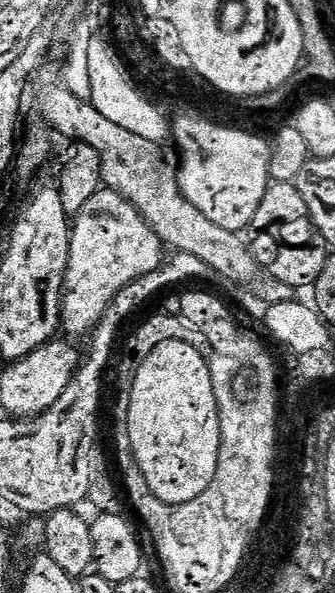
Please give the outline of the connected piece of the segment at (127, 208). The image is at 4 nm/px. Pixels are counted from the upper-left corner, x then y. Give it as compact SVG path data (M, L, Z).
M100 190L94 194L90 201L83 206L80 213L75 216L71 224L69 233L69 261L67 262L67 274L65 275L65 299L61 301L61 328L69 336L85 336L88 337L93 332L100 319L103 318L104 311L107 310L108 304L125 286L135 282L136 279L143 278L144 275L151 274L163 263L163 245L161 239L155 234L155 230L151 230L149 223L137 213L135 206L130 200L125 200L118 192L110 192L108 190Z

